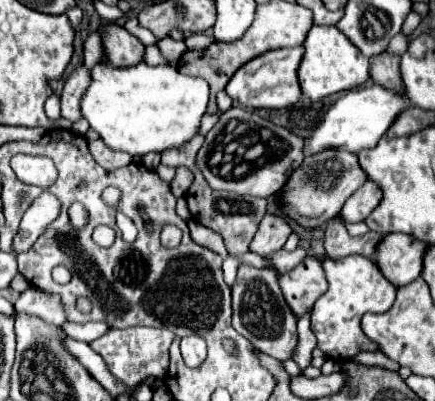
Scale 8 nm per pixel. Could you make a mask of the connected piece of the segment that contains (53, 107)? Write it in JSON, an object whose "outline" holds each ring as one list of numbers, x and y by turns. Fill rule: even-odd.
{"outline":[[53,94,45,102,44,109,46,115,51,120,58,120,61,118,60,114,60,98]]}

